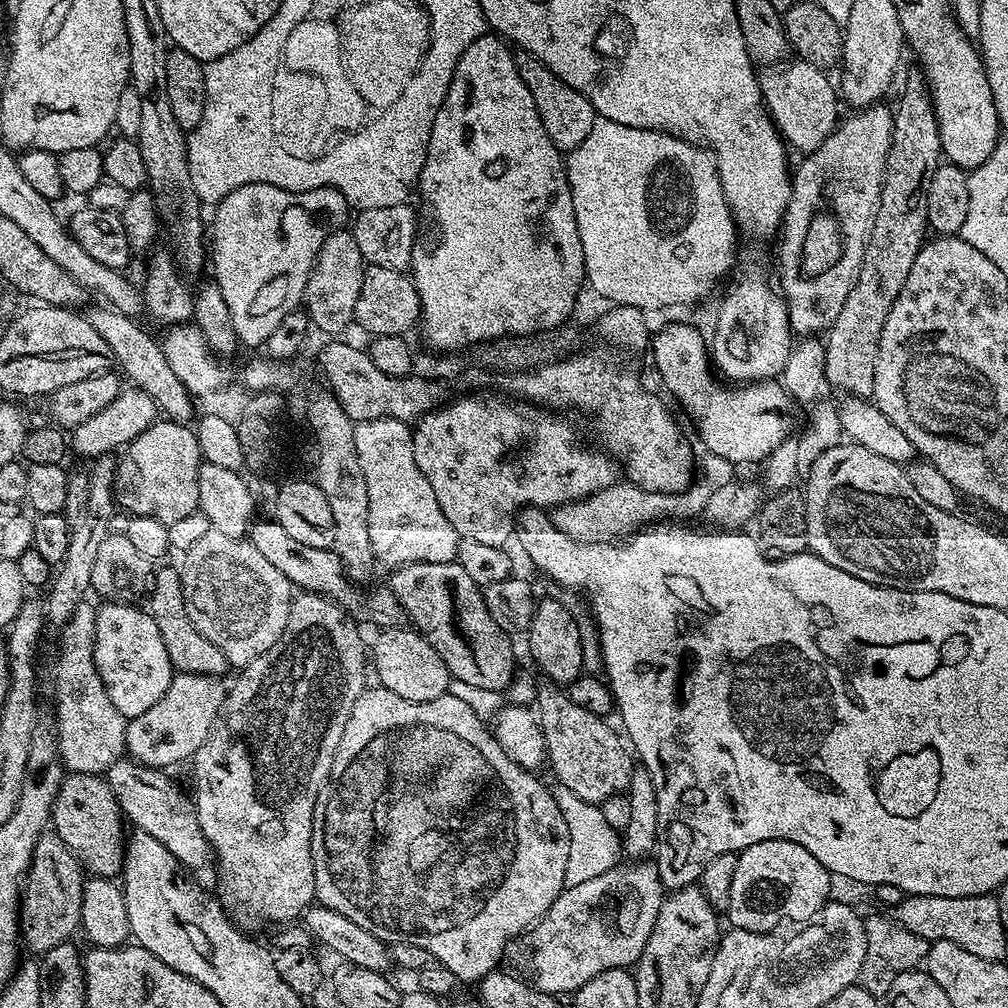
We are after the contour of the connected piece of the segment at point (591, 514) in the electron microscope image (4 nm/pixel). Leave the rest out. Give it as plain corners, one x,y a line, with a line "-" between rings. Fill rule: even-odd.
709,452
704,456
701,464
699,461
696,477
686,491
678,493
646,491
631,481
622,480
607,487
606,490
595,492
586,499
561,504
552,514
555,526
563,533
569,534
573,540
607,543
627,537
633,531
639,531
665,518
690,520
694,515
701,515
711,495
736,476
735,465
728,459

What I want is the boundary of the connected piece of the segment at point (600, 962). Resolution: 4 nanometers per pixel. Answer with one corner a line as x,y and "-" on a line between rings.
624,862
615,868
606,870
606,874
598,874
598,878
590,878
590,882
578,882
578,886
567,886
560,893
558,898
554,898
554,902
550,906
550,910
546,910
546,914
539,920
537,924
532,925
530,929
530,937
532,936
532,976
531,983
540,992
550,992
553,994
575,994
586,982
590,982
590,978
598,978
607,974
615,968
631,969
640,960
642,950
646,946
646,942
650,938
650,930
654,930
654,922
660,907
664,905
666,899
666,889
660,875
656,869
655,863
652,862

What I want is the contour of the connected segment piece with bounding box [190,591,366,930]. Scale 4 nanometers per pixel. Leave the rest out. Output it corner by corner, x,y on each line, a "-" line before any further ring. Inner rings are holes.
301,591
293,599
290,606
290,618
286,618
286,630
282,630
282,638
266,650
266,654
258,654
254,662
243,665
237,678
226,692
224,707
213,727
212,733
202,742
196,755
190,761
192,780
196,783
194,803
198,814
198,824
202,826
204,837
210,842
215,863
220,863
220,892
218,899
224,905
229,917
239,927
253,930
259,924
280,924
288,926
299,921
304,913
312,907
316,900
316,883
314,882
314,858
312,857
312,823
314,822
314,806
324,789
324,783
330,778
330,770
334,766
334,758
338,754
338,742
342,742
342,730
346,730
346,722
350,722
350,710
354,710
354,702
363,694
363,668
366,661
366,640
360,637
356,624
349,613
327,596
317,592

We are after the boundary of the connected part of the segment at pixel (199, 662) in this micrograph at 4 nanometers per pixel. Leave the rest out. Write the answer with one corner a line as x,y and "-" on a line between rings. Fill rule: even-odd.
179,567
155,569
150,585
150,595
146,600
147,611
151,612
154,622
158,622
158,634
162,634
162,643
166,646
166,654
170,658
176,672
189,672
203,676
223,677
224,671
230,668
226,654
210,642
210,638
202,638
198,630
190,622
186,614
186,598
182,598
182,578

